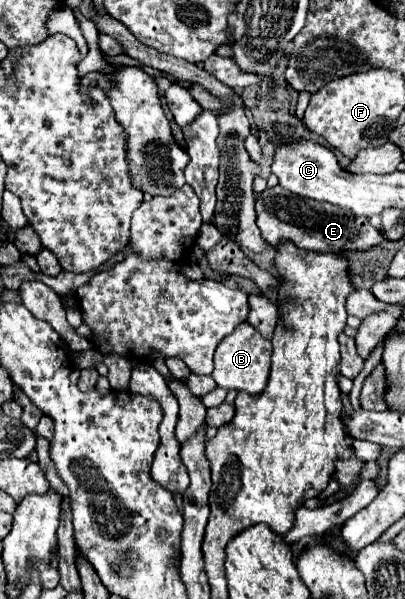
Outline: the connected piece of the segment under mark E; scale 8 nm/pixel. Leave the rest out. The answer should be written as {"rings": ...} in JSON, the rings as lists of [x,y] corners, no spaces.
{"rings":[[[274,186],[258,194],[256,224],[262,232],[262,238],[274,248],[280,246],[280,242],[292,242],[302,250],[340,254],[352,250],[370,250],[382,242],[382,234],[368,222],[366,216],[356,216],[346,208],[336,208],[328,202],[300,198],[282,186]]]}

